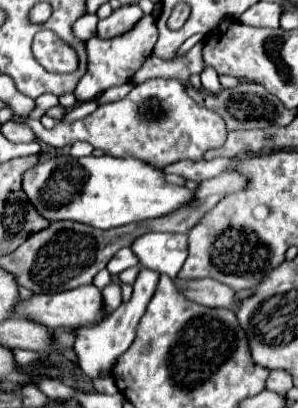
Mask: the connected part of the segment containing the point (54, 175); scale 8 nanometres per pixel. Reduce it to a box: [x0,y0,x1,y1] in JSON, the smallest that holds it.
[22,158,194,230]

